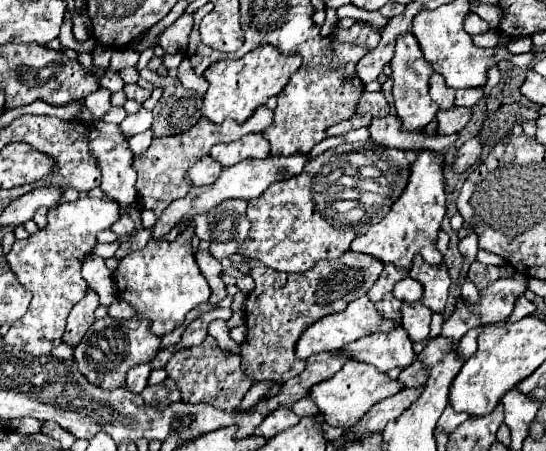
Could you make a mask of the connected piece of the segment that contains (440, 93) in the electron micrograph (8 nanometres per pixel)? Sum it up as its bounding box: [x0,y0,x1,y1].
[428,73,456,109]

